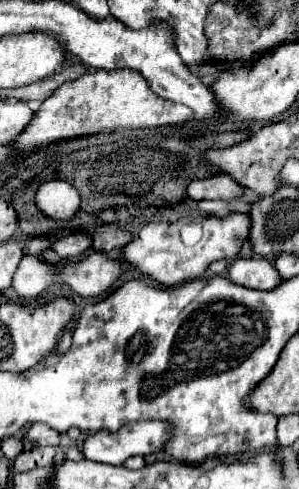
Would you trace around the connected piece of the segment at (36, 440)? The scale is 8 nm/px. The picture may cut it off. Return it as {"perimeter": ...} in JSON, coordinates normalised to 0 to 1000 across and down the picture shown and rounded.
{"perimeter":[[[104,869],[97,881],[84,881],[77,902],[97,902],[110,914],[137,914],[137,910],[197,910],[197,885],[184,885],[184,877],[157,877],[157,869]]]}

